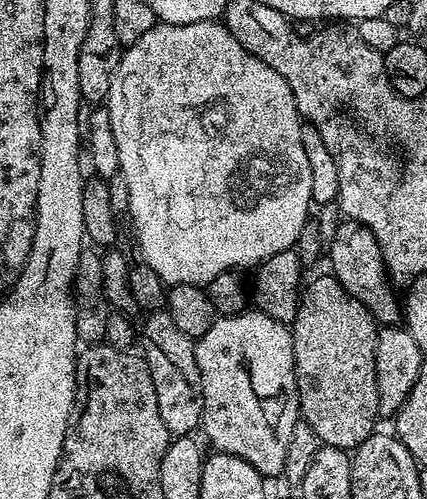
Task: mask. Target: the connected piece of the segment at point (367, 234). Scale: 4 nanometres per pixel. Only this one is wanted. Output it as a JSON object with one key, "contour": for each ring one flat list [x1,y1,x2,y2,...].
{"contour":[[344,219,336,228,333,240,329,243,331,250,331,268,339,285,357,302,369,309,371,315,383,326,395,326,401,320,401,304,395,300,392,281,387,274,387,267,381,258,381,246,377,246,377,238,365,225,355,220]]}

